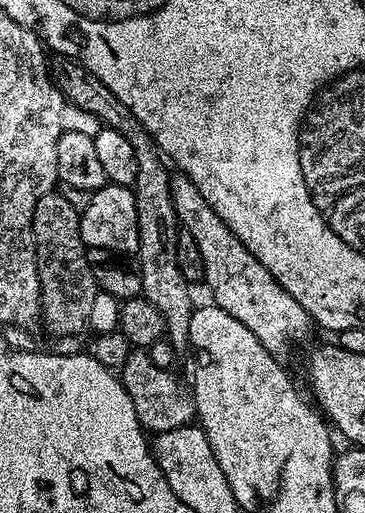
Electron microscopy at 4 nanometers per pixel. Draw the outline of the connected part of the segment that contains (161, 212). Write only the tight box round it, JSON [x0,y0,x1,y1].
[50,57,194,352]

